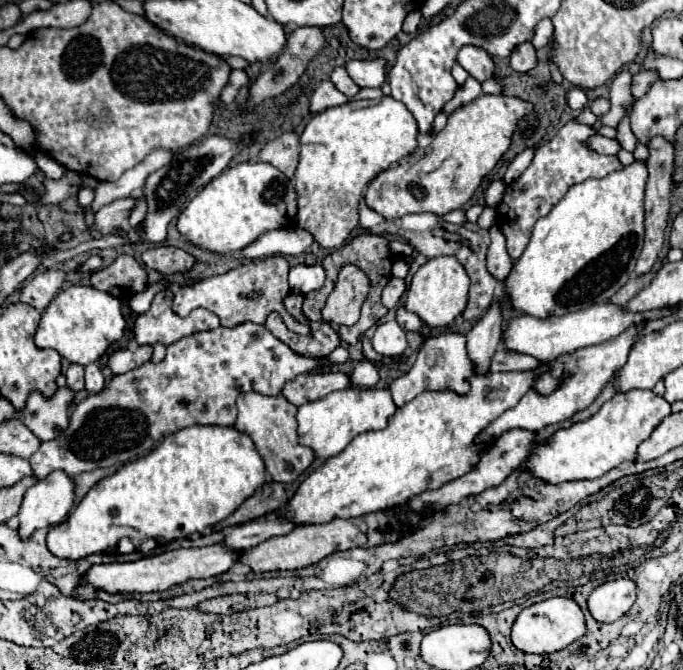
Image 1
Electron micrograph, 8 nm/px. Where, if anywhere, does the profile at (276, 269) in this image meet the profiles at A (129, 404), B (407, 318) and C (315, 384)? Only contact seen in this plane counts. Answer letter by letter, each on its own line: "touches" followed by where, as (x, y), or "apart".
A: touches (240, 324)
B: apart
C: apart

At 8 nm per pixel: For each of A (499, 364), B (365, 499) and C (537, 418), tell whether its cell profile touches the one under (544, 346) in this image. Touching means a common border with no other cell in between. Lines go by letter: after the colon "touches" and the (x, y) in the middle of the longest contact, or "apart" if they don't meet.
A: touches (520, 353)
B: touches (548, 362)
C: touches (601, 342)

